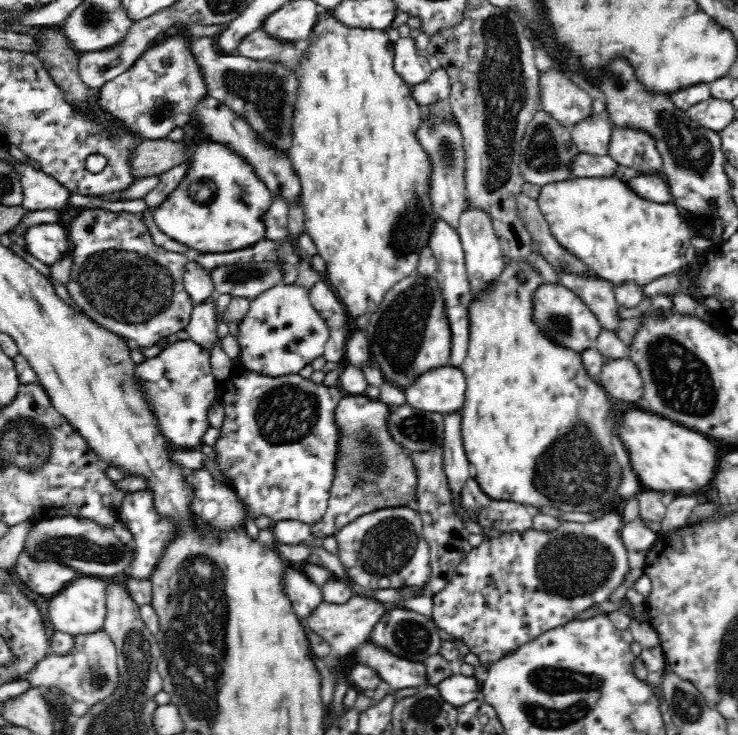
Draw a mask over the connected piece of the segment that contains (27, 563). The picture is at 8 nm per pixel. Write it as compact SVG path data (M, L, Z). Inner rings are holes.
M24 550L18 557L15 569L22 585L49 599L80 577L78 571L66 565L48 560L36 561L36 558Z

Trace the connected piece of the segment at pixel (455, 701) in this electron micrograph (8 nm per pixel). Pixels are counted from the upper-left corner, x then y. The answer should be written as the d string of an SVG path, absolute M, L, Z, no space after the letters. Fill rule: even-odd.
M460 674L451 675L437 685L442 699L457 708L472 700L482 698L482 688L476 683L476 677Z

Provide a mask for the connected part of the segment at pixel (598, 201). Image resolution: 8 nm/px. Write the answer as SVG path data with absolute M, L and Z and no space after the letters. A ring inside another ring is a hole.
M572 177L541 188L537 204L556 242L580 258L590 270L615 285L634 282L641 287L662 276L677 272L686 264L690 230L674 204L654 204L634 194L628 184L614 177Z

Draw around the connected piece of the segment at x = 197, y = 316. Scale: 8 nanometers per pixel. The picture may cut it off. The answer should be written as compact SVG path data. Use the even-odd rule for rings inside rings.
M216 295L208 296L204 302L194 306L188 326L185 330L189 334L189 339L202 346L208 351L217 343L218 333L216 333L216 311L212 299Z

